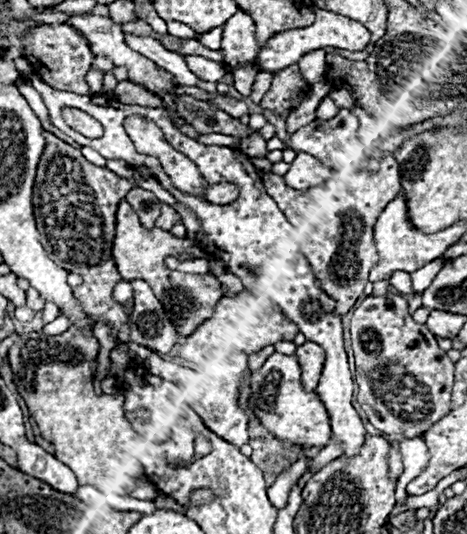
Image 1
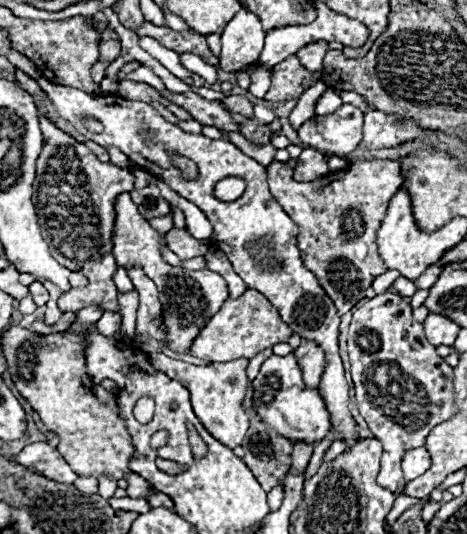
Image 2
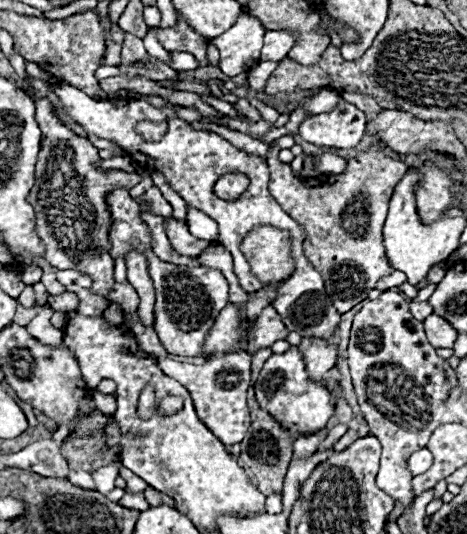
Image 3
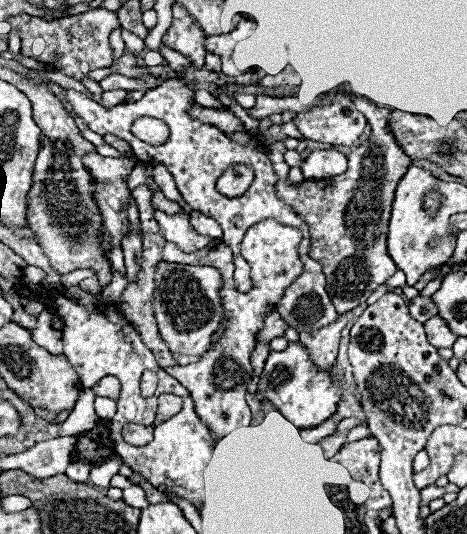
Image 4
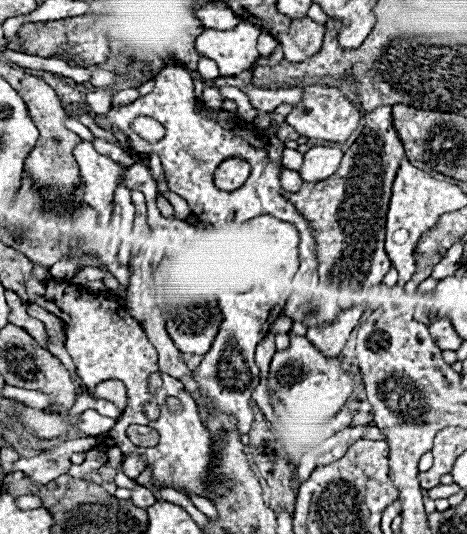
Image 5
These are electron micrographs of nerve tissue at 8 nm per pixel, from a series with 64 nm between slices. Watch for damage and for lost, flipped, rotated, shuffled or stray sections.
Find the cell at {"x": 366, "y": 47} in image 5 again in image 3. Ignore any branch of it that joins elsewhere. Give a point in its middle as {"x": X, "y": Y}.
{"x": 418, "y": 63}

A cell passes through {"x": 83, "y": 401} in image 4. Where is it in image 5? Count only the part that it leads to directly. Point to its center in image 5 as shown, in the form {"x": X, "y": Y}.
{"x": 92, "y": 424}

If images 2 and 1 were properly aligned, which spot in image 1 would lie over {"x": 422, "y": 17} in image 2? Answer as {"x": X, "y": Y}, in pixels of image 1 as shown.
{"x": 420, "y": 21}

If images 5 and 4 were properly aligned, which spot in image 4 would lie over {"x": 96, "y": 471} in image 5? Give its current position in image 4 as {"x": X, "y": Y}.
{"x": 91, "y": 469}

